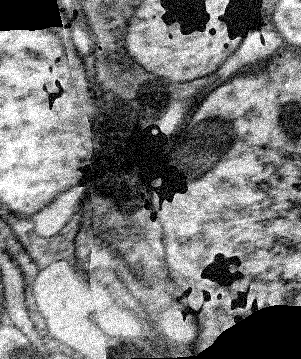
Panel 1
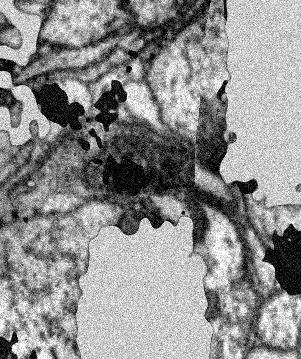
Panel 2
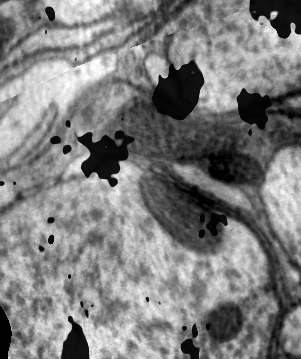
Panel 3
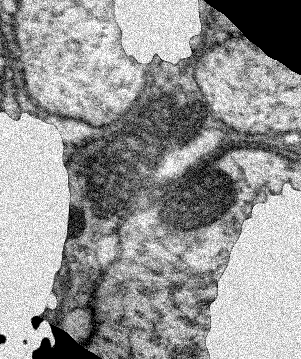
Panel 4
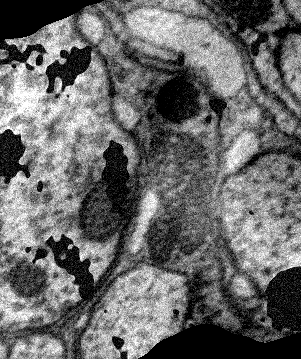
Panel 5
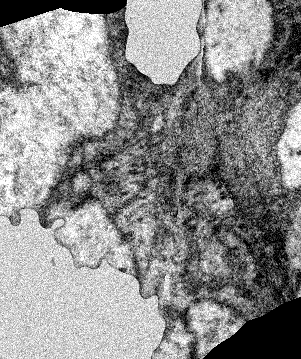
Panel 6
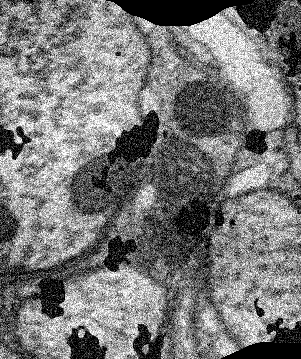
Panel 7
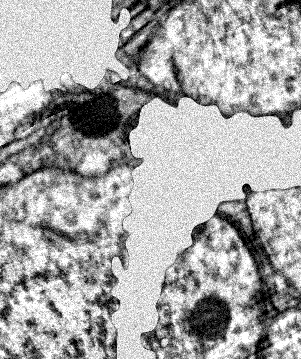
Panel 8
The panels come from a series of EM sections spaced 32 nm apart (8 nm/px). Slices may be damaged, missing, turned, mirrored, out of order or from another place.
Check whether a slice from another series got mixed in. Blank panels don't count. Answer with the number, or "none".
6

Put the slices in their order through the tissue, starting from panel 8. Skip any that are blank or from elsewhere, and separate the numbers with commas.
8, 7, 5, 4, 3, 2, 1

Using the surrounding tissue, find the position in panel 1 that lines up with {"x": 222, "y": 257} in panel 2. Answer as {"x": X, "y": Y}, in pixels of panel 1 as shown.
{"x": 246, "y": 99}

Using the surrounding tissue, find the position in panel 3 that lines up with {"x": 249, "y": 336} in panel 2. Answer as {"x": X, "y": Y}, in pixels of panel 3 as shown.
{"x": 270, "y": 346}

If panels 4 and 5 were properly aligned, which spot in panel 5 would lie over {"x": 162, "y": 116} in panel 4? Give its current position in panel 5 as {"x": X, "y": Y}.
{"x": 187, "y": 224}

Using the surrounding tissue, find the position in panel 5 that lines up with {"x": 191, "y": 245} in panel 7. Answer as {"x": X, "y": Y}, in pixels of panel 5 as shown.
{"x": 202, "y": 231}

